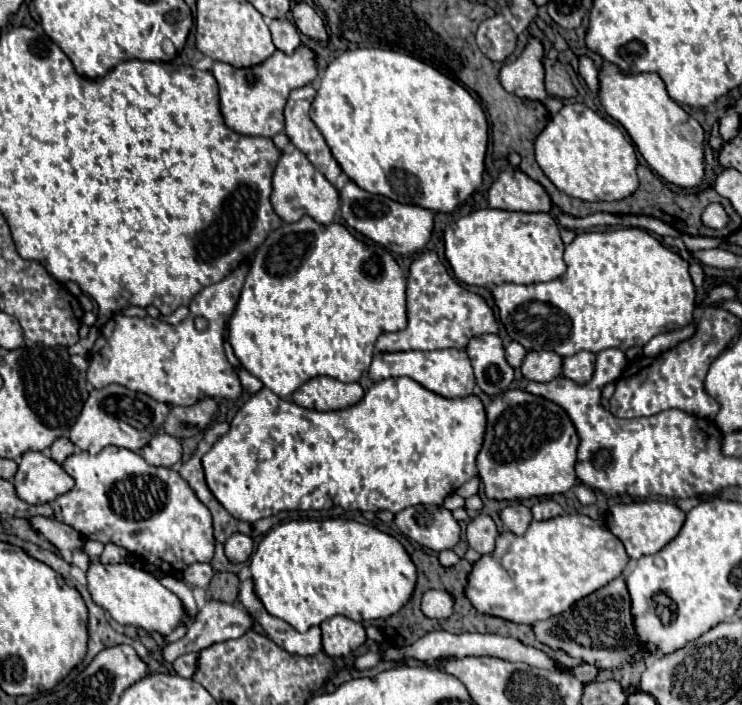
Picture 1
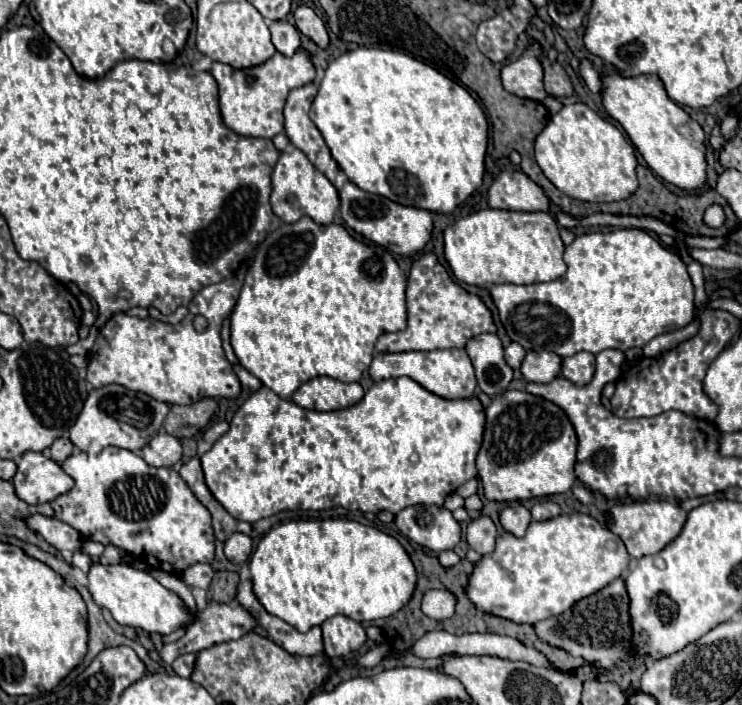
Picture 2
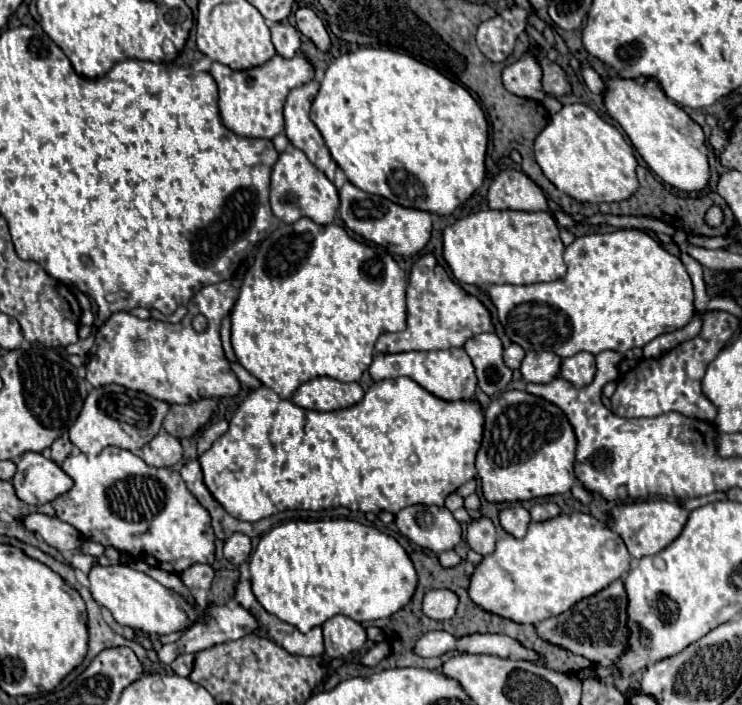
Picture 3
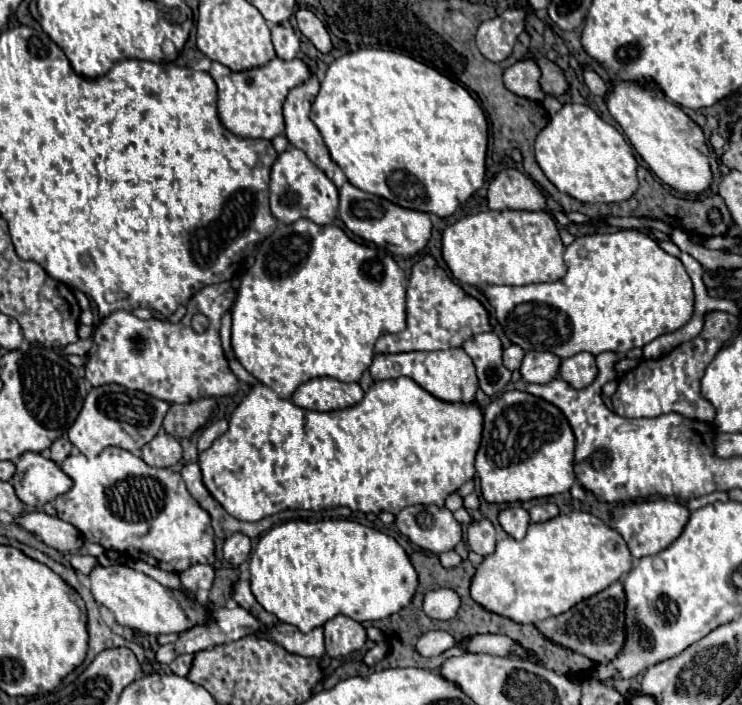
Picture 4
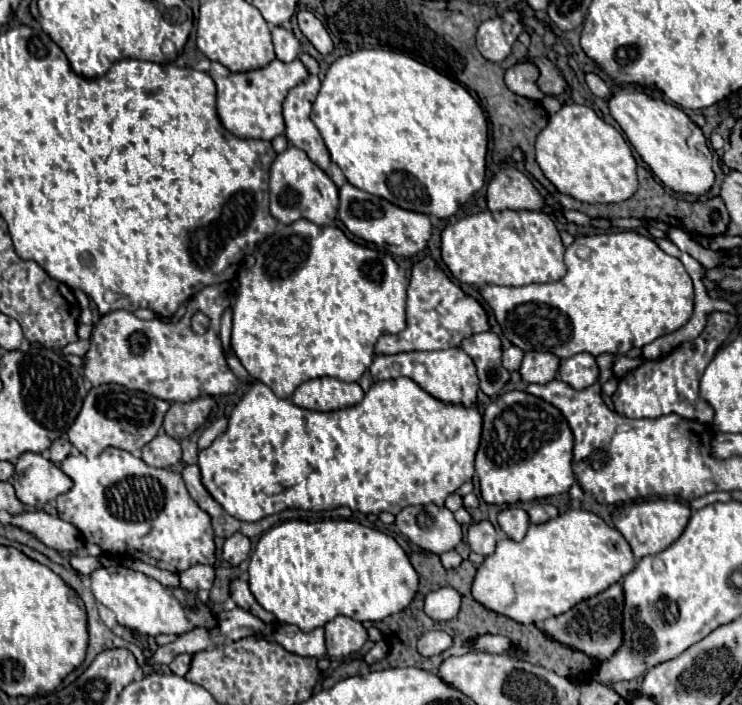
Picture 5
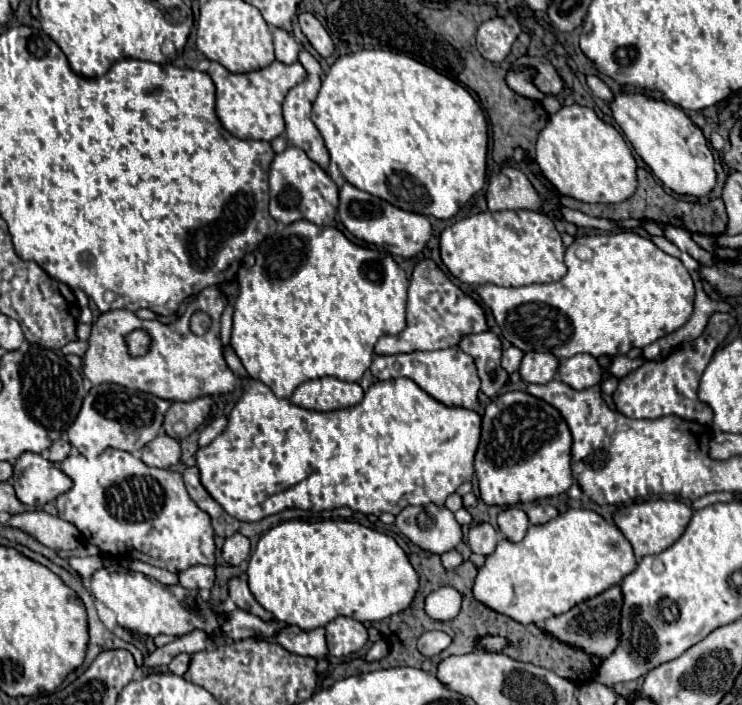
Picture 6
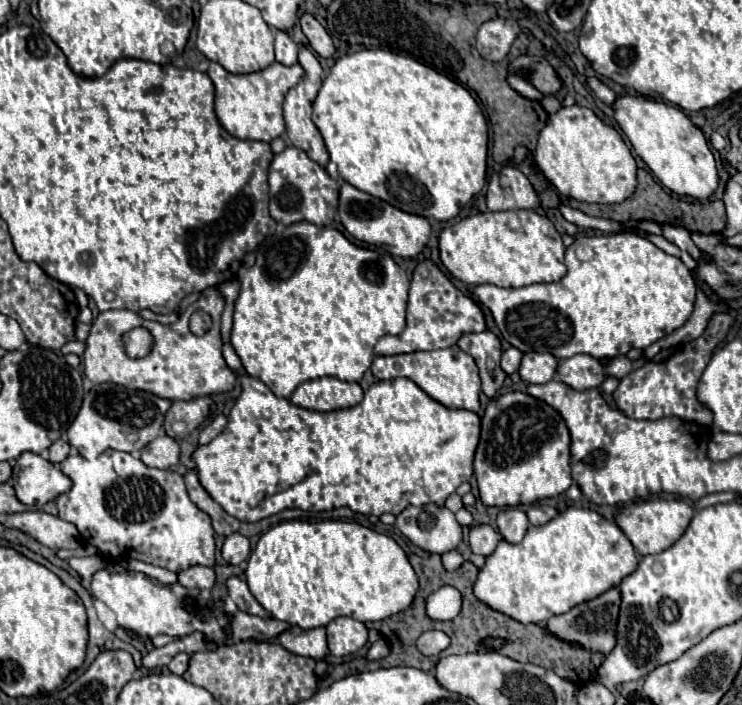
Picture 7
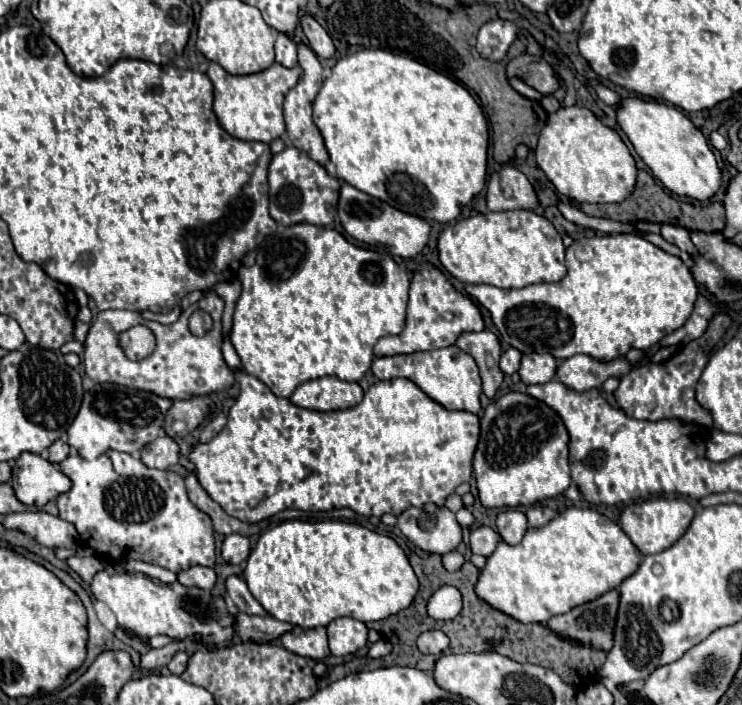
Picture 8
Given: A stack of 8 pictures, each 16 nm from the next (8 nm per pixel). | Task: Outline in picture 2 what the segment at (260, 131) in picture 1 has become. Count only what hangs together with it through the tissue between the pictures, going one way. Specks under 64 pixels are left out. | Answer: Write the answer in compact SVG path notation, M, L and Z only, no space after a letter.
M298 48L294 56L280 56L276 52L264 64L254 68L236 70L228 64L214 62L210 70L220 86L220 112L224 124L242 136L260 136L260 138L274 138L276 134L284 132L284 116L282 108L290 90L310 84L316 78L316 66L308 50Z

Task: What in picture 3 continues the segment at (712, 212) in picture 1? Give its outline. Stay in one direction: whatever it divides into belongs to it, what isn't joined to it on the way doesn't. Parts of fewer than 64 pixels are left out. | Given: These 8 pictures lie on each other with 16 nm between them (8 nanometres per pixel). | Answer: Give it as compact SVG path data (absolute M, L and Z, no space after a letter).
M710 206L708 212L706 212L706 224L708 224L708 226L720 226L722 222L724 222L722 208L718 208L718 206Z

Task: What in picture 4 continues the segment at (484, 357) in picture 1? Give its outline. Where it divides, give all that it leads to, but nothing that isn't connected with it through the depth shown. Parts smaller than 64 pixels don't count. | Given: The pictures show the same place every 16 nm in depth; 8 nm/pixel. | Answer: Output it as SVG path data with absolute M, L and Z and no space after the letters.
M484 332L468 338L462 346L472 358L478 374L478 384L484 394L498 396L510 382L512 372L502 364L502 342L494 332Z

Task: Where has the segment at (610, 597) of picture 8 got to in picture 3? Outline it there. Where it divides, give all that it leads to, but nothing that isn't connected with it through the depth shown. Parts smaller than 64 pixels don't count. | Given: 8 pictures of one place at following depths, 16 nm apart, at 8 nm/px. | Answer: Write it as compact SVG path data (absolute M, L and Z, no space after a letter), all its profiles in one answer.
M618 578L612 584L608 584L604 590L580 600L570 610L546 618L536 624L538 636L552 644L568 650L574 656L584 656L586 660L594 662L594 666L612 666L628 648L628 596L624 590L624 582Z

